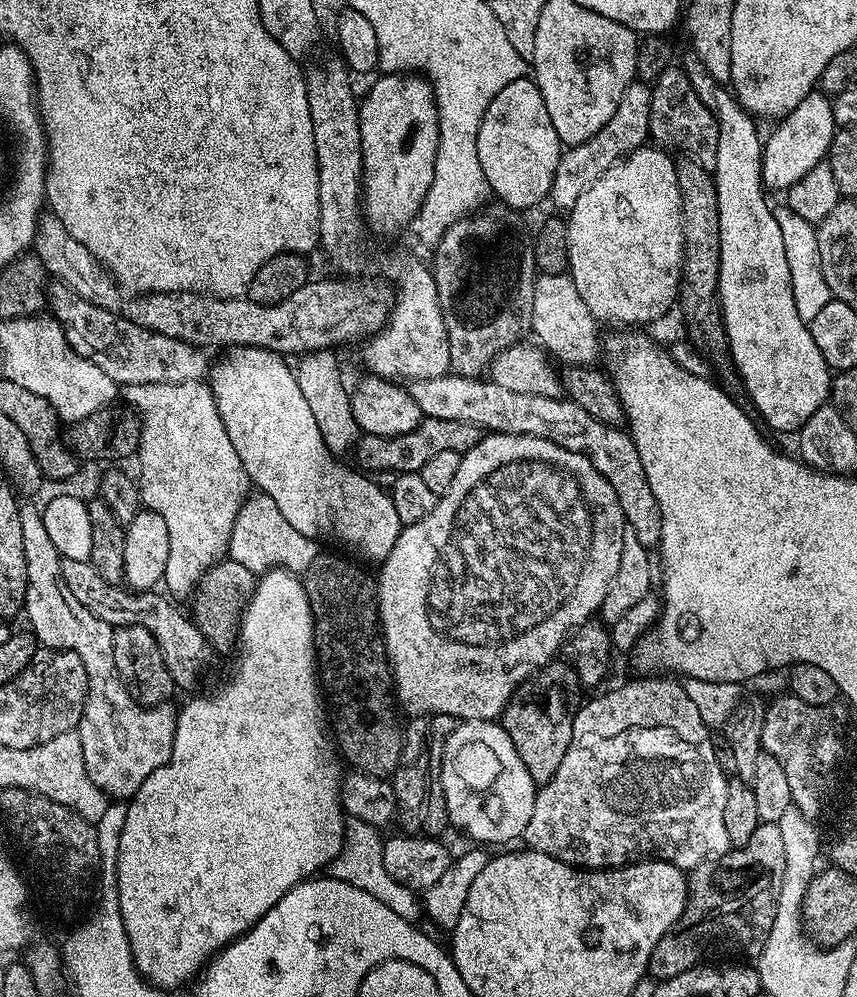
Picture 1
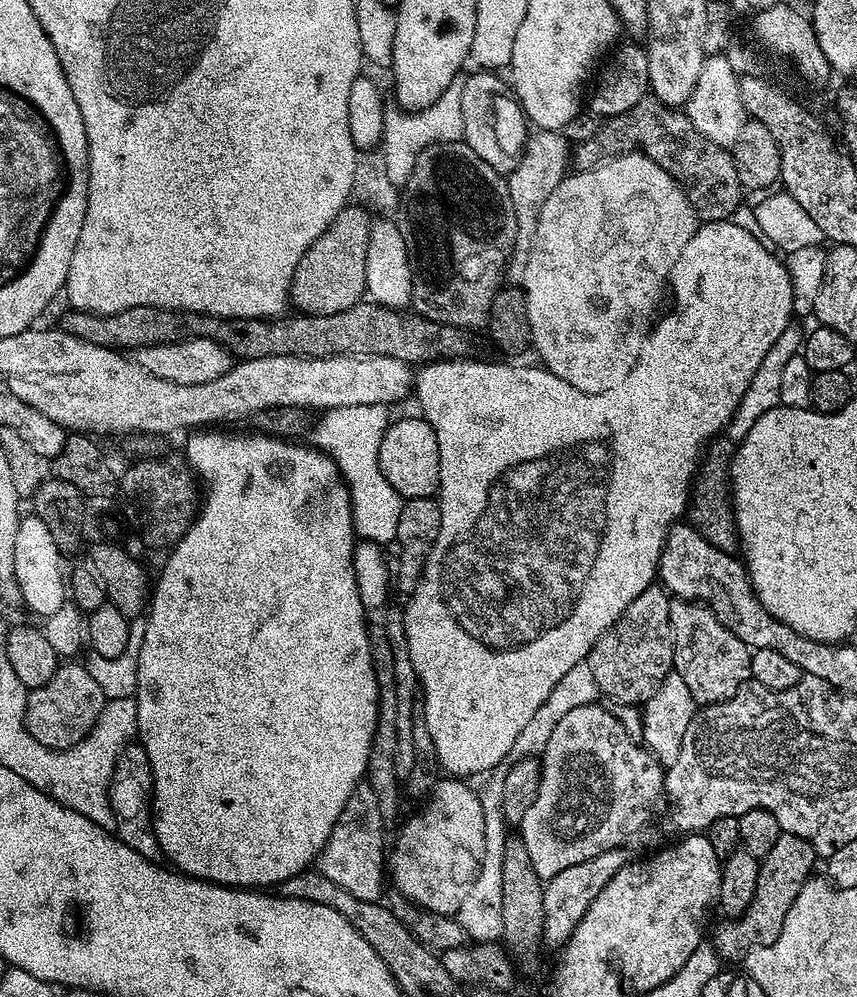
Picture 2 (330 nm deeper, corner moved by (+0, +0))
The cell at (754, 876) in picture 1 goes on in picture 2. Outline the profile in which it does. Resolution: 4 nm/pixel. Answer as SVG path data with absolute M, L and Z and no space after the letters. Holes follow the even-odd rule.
M789 832L780 833L778 842L774 842L774 850L770 850L770 854L760 860L758 886L754 886L754 898L750 906L746 906L741 916L725 919L725 924L718 925L716 933L710 936L712 948L721 961L743 962L750 950L771 944L778 934L782 934L782 922L786 922L786 914L790 914L790 906L794 906L798 890L802 890L802 886L813 875L812 863L817 863L817 860L810 842Z

